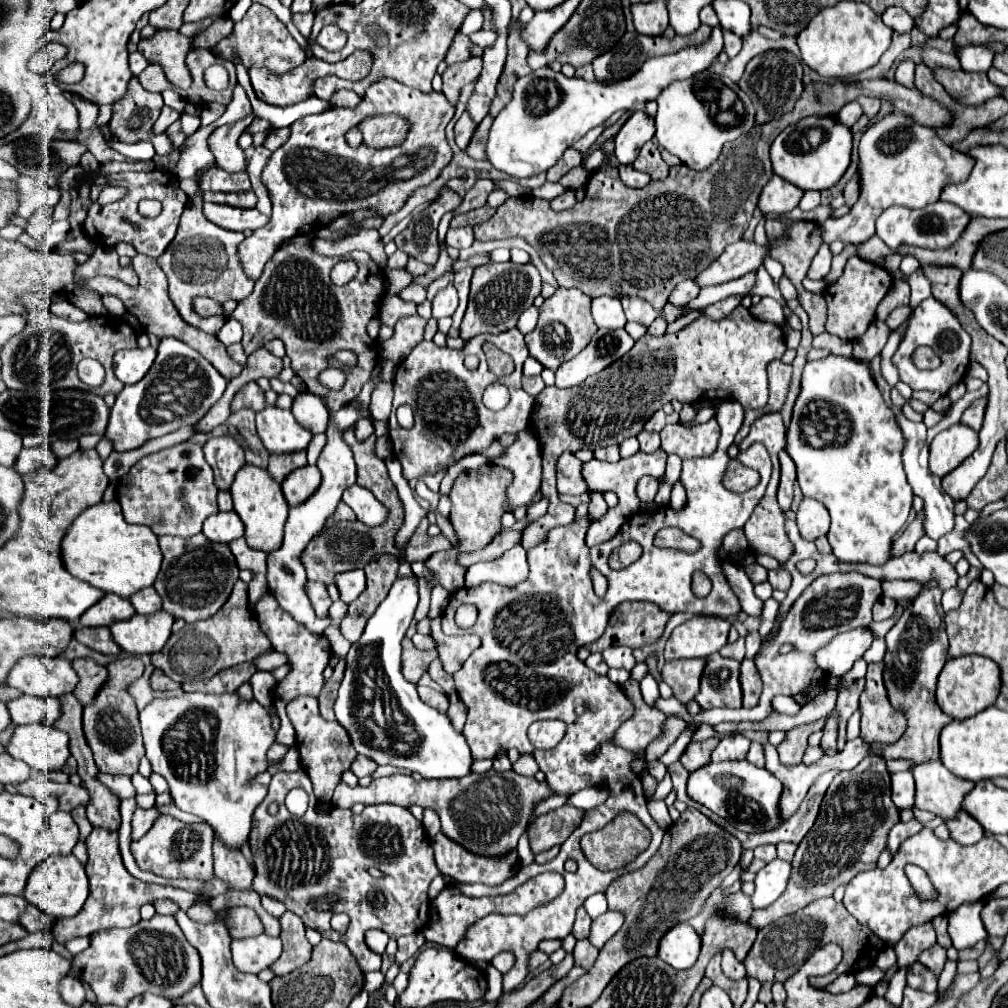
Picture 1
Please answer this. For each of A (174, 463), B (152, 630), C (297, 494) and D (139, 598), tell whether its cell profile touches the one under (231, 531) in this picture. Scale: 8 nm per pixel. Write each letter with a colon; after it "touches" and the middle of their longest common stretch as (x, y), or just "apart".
A: touches (205, 519)
B: apart
C: apart
D: apart

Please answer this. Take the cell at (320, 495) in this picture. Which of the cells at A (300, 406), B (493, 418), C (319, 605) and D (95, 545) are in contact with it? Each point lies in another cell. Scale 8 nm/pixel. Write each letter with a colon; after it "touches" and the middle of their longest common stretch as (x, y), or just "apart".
A: touches (327, 422)
B: touches (394, 373)
C: touches (310, 602)
D: apart

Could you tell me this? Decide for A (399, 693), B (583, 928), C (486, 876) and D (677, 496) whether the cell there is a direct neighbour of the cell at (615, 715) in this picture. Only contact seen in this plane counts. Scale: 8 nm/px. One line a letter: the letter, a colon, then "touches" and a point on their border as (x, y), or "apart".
A: touches (468, 745)
B: touches (575, 918)
C: touches (488, 884)
D: touches (686, 497)

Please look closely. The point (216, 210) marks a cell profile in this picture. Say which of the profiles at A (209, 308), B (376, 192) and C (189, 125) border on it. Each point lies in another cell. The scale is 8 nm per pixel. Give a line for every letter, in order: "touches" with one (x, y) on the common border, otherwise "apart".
A: apart
B: touches (264, 224)
C: apart

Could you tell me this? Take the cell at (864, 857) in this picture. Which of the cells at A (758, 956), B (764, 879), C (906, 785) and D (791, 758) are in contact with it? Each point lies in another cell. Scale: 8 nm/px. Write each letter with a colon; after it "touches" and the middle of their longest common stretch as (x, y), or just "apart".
A: touches (796, 912)
B: touches (782, 892)
C: touches (891, 795)
D: apart

